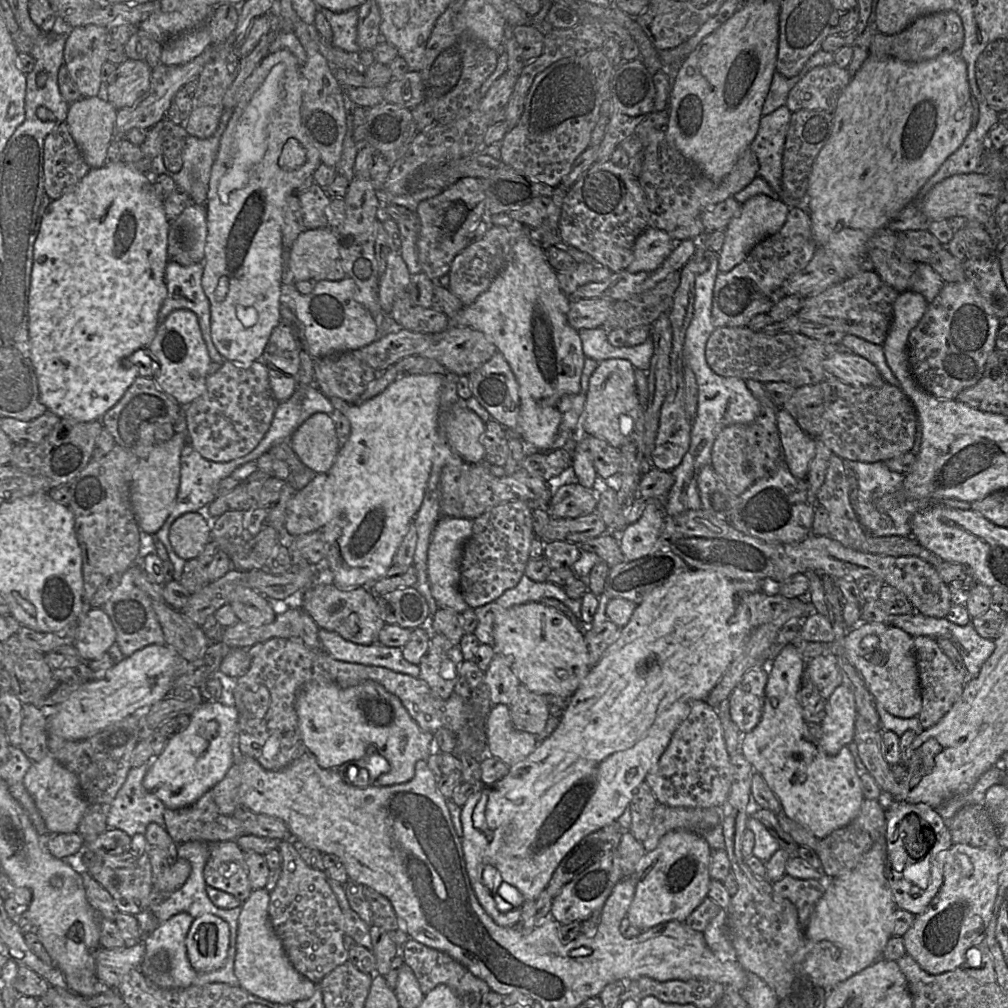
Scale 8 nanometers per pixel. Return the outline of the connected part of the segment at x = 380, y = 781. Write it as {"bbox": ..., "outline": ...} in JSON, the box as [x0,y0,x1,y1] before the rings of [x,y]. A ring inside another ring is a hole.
{"bbox":[295,680,434,786],"outline":[[[366,680],[348,688],[342,688],[331,682],[309,682],[299,691],[295,709],[306,749],[315,756],[320,767],[337,769],[344,764],[364,760],[371,752],[377,752],[386,758],[390,770],[377,777],[375,785],[392,786],[410,781],[415,775],[416,762],[427,760],[434,751],[434,734],[421,730],[401,700],[373,680]]]}

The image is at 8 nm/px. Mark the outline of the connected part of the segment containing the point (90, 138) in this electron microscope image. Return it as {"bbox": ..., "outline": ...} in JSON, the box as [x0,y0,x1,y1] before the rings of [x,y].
{"bbox":[65,94,117,168],"outline":[[[102,94],[81,98],[68,107],[65,122],[90,168],[105,165],[109,144],[114,139],[117,111]]]}

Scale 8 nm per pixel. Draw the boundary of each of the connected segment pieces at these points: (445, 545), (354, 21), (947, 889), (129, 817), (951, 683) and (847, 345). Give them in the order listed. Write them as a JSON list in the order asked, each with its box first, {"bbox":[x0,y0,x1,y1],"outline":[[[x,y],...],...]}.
[{"bbox":[427,516,474,614],"outline":[[[442,516],[431,537],[427,555],[427,574],[431,593],[439,608],[451,609],[463,614],[472,609],[463,599],[460,592],[460,563],[464,545],[472,535],[474,519]]]},{"bbox":[320,8,359,53],"outline":[[[320,8],[332,30],[331,44],[346,52],[359,53],[357,44],[358,8],[352,8],[345,12],[332,12],[326,8]]]},{"bbox":[903,843,1002,975],"outline":[[[961,843],[953,844],[951,848],[945,853],[945,863],[943,872],[944,881],[940,890],[938,891],[936,896],[932,899],[927,908],[921,914],[916,916],[913,924],[906,932],[906,934],[903,936],[906,954],[914,958],[923,970],[933,975],[952,971],[960,967],[963,967],[964,969],[970,968],[970,966],[965,964],[967,962],[966,953],[968,949],[972,947],[977,947],[980,944],[985,943],[985,939],[987,936],[987,928],[993,914],[994,903],[999,888],[999,875],[1001,871],[1002,871],[1001,852],[973,847],[967,844]]]},{"bbox":[106,763,165,838],"outline":[[[149,763],[131,768],[111,803],[106,818],[107,830],[119,829],[130,838],[143,834],[150,823],[164,828],[165,805],[143,786]]]},{"bbox":[913,636,966,729],"outline":[[[917,636],[913,641],[922,696],[922,709],[918,718],[923,728],[929,729],[938,723],[961,697],[966,683],[966,674],[955,667],[938,646],[936,639]]]},{"bbox":[839,335,900,387],"outline":[[[846,335],[839,344],[845,350],[849,350],[874,364],[886,383],[900,387],[900,382],[887,363],[882,345],[873,344],[854,335]]]}]

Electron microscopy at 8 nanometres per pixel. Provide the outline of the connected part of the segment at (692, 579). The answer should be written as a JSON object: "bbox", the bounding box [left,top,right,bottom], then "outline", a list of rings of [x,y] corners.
{"bbox":[461,568,753,927],"outline":[[[690,568],[668,582],[651,591],[636,607],[630,621],[621,628],[614,642],[605,650],[601,659],[594,665],[584,678],[578,689],[571,697],[569,706],[565,709],[558,727],[545,740],[540,741],[535,751],[524,760],[510,767],[509,773],[502,779],[474,793],[462,806],[461,823],[463,826],[462,849],[466,862],[466,870],[475,895],[492,919],[502,927],[515,926],[522,913],[522,905],[512,910],[501,912],[496,905],[493,892],[482,880],[482,871],[486,865],[492,865],[500,872],[504,882],[516,887],[525,900],[536,900],[547,887],[555,869],[566,854],[587,835],[617,821],[625,808],[630,804],[635,789],[646,781],[646,775],[657,764],[661,755],[668,747],[670,740],[679,725],[688,717],[692,704],[696,700],[706,700],[712,689],[720,681],[732,661],[743,649],[753,632],[750,625],[750,614],[747,597],[751,593],[738,589],[734,581],[714,571]]]}

